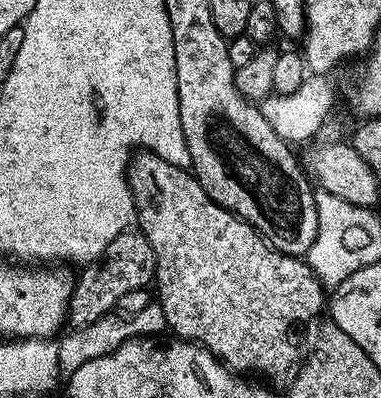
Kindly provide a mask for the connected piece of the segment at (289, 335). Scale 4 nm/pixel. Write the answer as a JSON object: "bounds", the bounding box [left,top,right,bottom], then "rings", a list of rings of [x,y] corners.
{"bounds":[127,151,326,382],"rings":[[[136,151],[131,154],[128,162],[127,192],[129,194],[132,193],[130,201],[136,207],[136,221],[138,222],[139,232],[143,233],[146,240],[150,243],[150,247],[154,247],[154,259],[156,260],[154,293],[162,309],[165,311],[167,328],[171,332],[176,332],[173,334],[177,338],[185,341],[195,341],[197,345],[203,345],[226,368],[235,371],[237,374],[255,375],[257,378],[267,379],[269,382],[280,381],[284,376],[287,378],[302,361],[299,349],[300,333],[296,328],[299,325],[306,324],[307,321],[314,320],[323,309],[324,312],[326,309],[325,286],[321,285],[318,278],[314,275],[314,271],[307,260],[279,253],[253,225],[246,223],[238,215],[226,211],[226,207],[214,203],[214,199],[210,199],[210,195],[206,195],[206,191],[198,183],[198,179],[187,168],[175,165],[174,163],[166,163],[166,159],[162,159],[157,153]]]}

